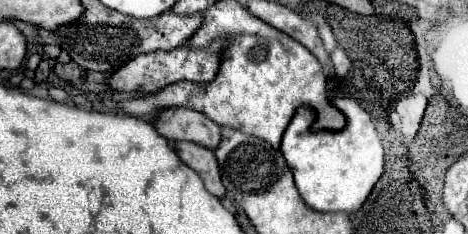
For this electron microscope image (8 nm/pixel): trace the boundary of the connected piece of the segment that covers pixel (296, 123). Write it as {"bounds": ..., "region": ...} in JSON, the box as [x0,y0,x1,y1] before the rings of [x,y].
{"bounds":[281,98,385,212],"region":[[[335,98],[333,104],[347,118],[347,126],[339,132],[313,130],[315,112],[299,108],[287,132],[283,134],[281,152],[293,172],[295,186],[303,202],[317,212],[357,212],[373,186],[383,174],[385,152],[371,116],[351,98]]]}

